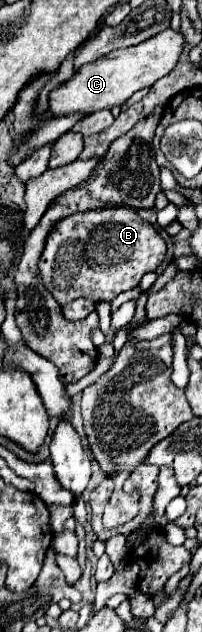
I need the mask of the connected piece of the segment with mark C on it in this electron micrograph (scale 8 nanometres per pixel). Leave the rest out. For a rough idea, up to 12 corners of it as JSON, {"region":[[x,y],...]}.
{"region":[[166,29],[86,63],[50,91],[52,115],[122,105],[170,73],[184,47]]}

